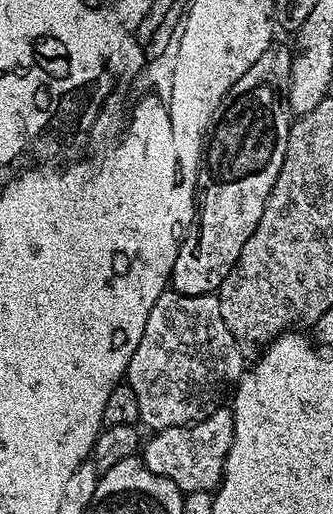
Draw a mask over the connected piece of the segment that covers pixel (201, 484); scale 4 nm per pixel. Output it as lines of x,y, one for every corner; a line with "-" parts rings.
223,405
214,410
210,416
204,421
200,421
199,423
189,423
187,427
169,427
168,429
164,429
163,431
155,431
149,437
150,440
145,440
144,446
140,451
140,458
143,463
146,464
146,467
152,473
156,473
157,475
163,475
168,479
168,481
172,481
175,485
178,486
178,490
183,493
189,493
191,491
208,491
213,492
215,488
217,488
218,484
222,482
222,474
224,473
224,461
228,457
228,449
232,449
232,437
234,436
234,413
233,410
229,406

